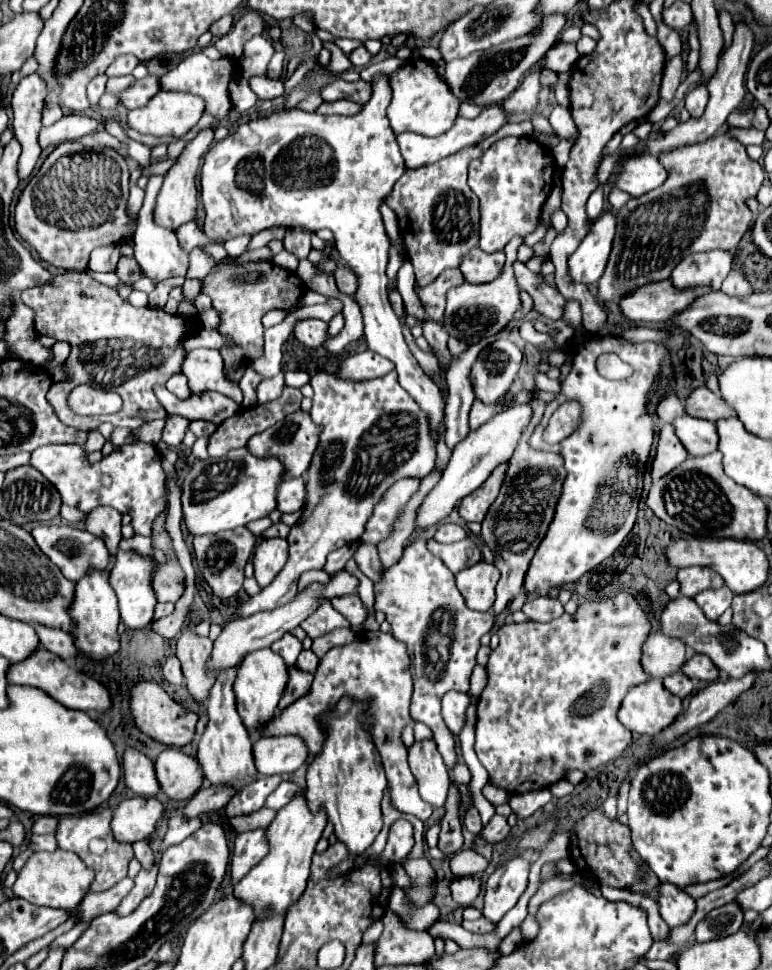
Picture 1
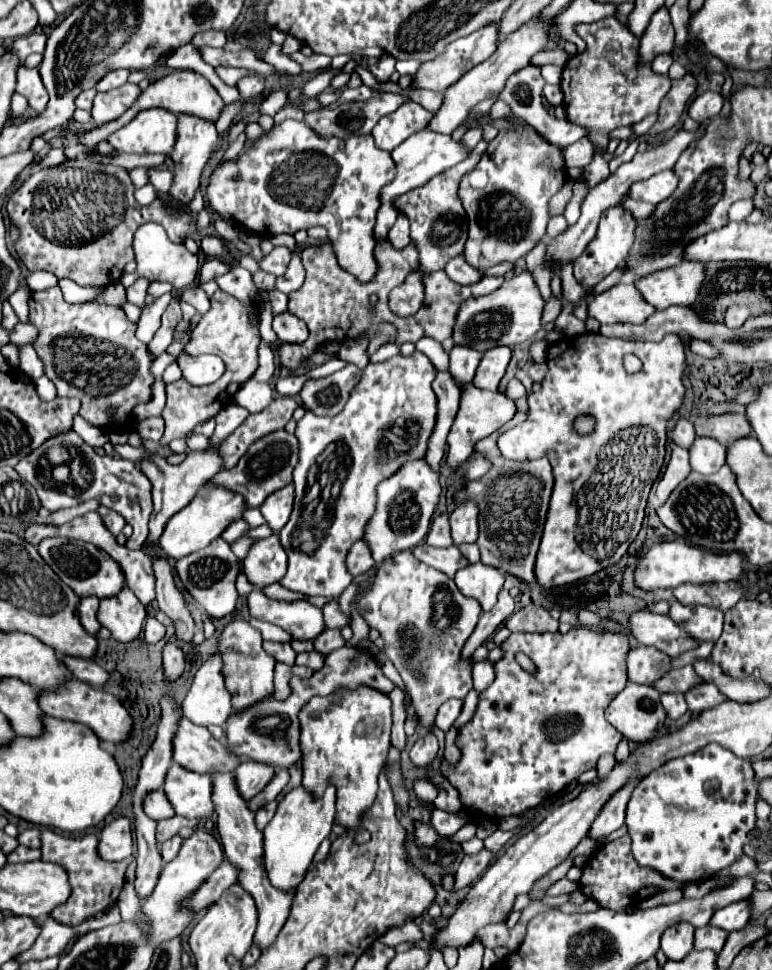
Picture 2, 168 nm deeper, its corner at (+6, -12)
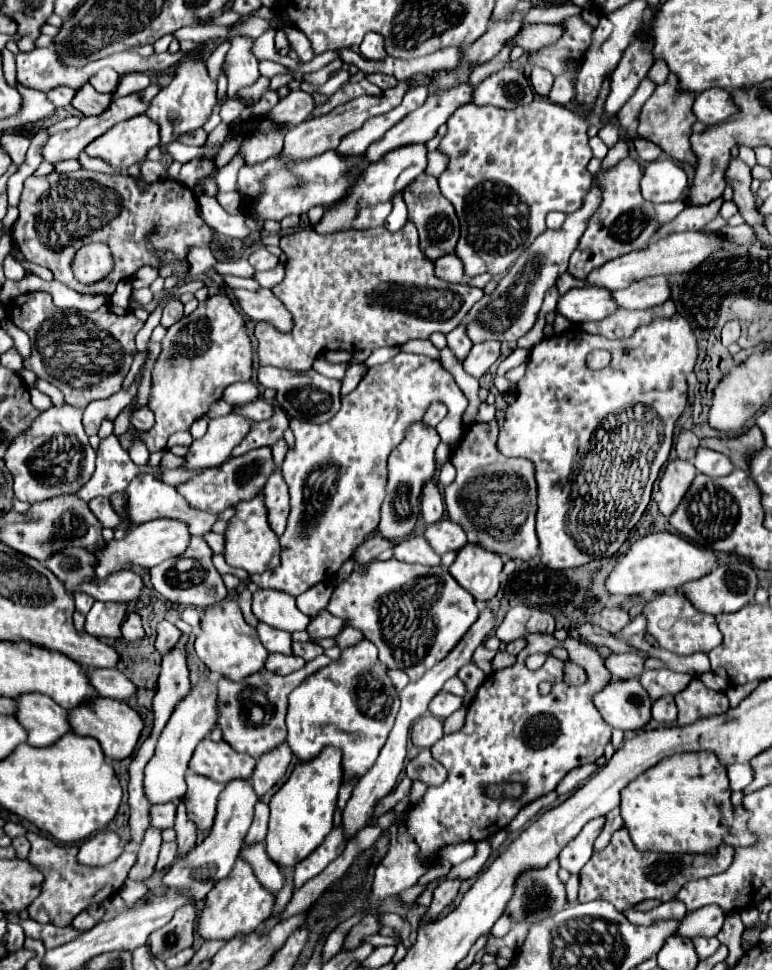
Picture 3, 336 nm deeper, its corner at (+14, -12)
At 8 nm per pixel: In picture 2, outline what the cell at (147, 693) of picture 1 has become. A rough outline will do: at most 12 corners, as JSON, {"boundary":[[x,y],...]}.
{"boundary":[[182,719],[174,761],[196,773],[240,765],[206,727]]}

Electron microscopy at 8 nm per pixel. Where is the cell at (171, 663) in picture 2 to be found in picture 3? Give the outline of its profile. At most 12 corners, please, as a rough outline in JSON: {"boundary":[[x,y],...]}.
{"boundary":[[168,621],[158,625],[156,649],[164,655],[180,639],[180,629]]}

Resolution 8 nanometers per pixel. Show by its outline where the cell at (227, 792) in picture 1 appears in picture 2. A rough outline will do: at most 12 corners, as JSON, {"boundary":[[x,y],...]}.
{"boundary":[[174,815],[158,821],[158,845],[174,837],[182,827],[196,827],[198,821]]}

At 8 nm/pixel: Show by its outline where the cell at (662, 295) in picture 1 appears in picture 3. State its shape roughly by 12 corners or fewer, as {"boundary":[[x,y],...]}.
{"boundary":[[586,285],[560,297],[558,309],[572,323],[616,313],[608,289]]}

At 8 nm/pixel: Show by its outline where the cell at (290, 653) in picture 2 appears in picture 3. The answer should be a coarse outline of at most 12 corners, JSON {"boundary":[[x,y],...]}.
{"boundary":[[260,623],[258,637],[268,653],[292,653],[288,631]]}

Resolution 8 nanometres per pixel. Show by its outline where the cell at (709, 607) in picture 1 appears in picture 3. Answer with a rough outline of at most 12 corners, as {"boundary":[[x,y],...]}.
{"boundary":[[682,593],[646,603],[646,631],[676,655],[722,643],[716,619]]}

